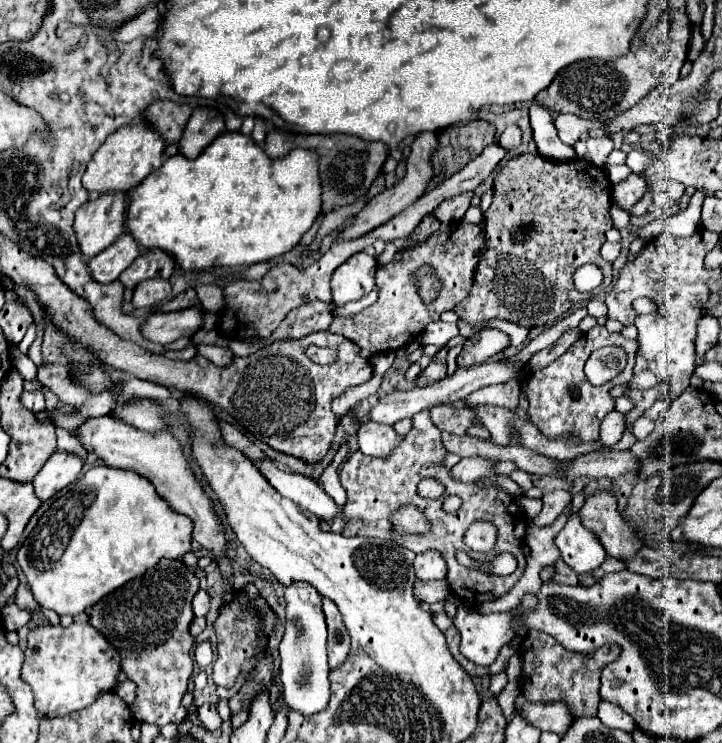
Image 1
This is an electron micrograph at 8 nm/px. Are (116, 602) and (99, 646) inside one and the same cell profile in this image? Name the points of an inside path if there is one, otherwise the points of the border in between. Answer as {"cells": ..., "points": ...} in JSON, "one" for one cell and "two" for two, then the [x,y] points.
{"cells":"two","points":[[89,622],[97,631],[101,632],[101,635],[107,637],[113,644],[113,647],[117,648],[117,651],[120,651],[122,672]]}

